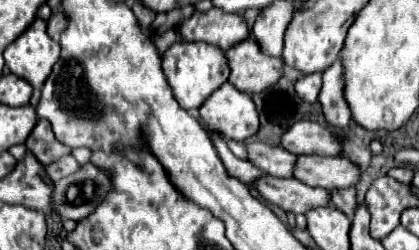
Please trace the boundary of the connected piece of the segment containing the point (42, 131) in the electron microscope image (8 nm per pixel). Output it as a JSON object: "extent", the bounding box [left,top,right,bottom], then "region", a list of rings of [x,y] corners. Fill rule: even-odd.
{"extent":[28,120,70,164],"region":[[[38,120],[32,134],[28,136],[28,150],[44,164],[52,164],[56,162],[60,156],[70,154],[70,148],[60,144],[56,140],[56,136],[52,136],[52,126],[48,124],[48,120]]]}

